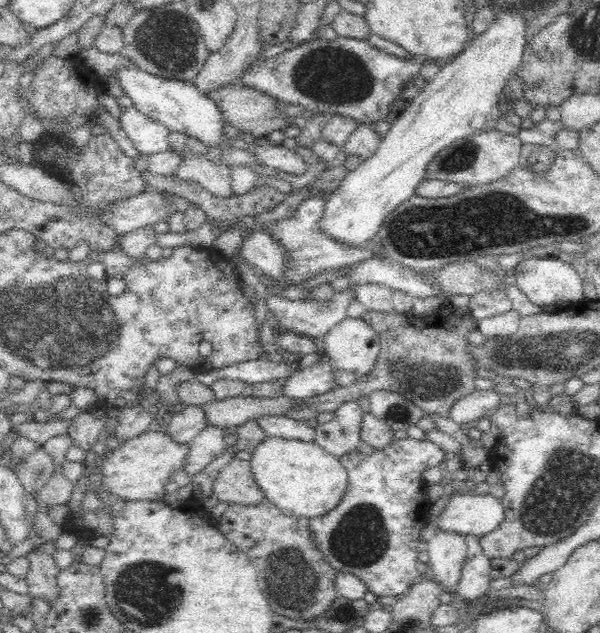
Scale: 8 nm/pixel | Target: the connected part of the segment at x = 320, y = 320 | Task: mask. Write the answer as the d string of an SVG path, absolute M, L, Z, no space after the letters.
M355 287L349 288L343 291L337 291L331 300L317 302L309 300L292 301L267 292L264 300L266 301L268 312L278 318L283 331L291 331L292 333L304 335L319 342L331 328L349 317L347 316L347 308L351 300L355 297L355 294Z

